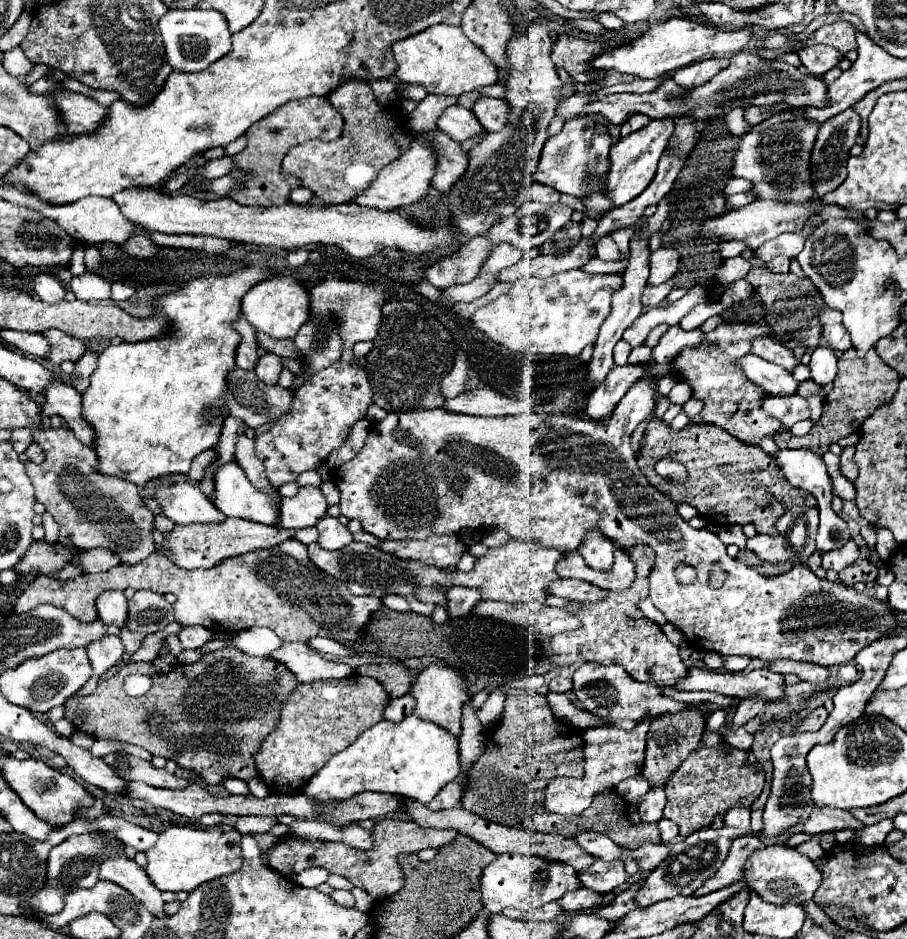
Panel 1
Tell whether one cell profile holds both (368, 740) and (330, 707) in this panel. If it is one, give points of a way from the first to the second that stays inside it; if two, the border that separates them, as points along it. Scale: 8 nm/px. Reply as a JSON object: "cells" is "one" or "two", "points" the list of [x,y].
{"cells":"two","points":[[303,789],[312,779],[312,776],[320,772],[334,754],[348,748],[364,730],[371,728],[383,719]]}

